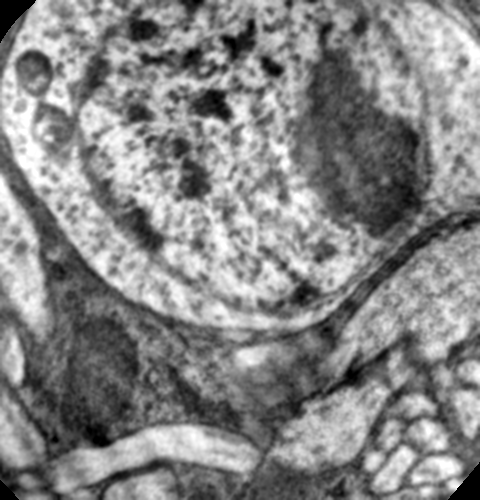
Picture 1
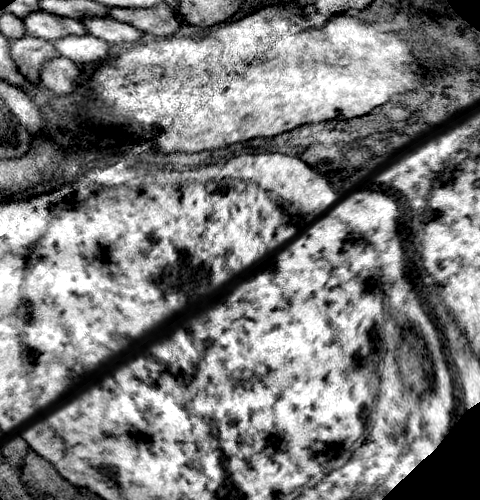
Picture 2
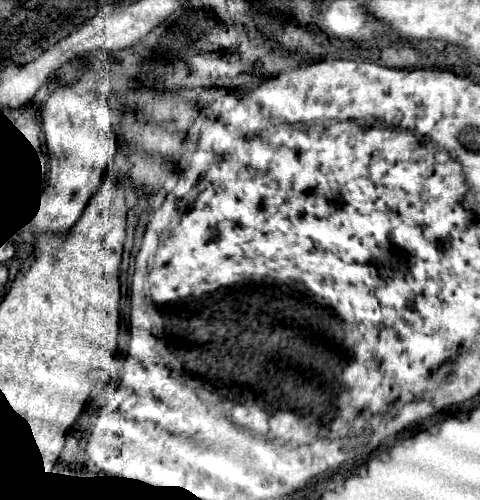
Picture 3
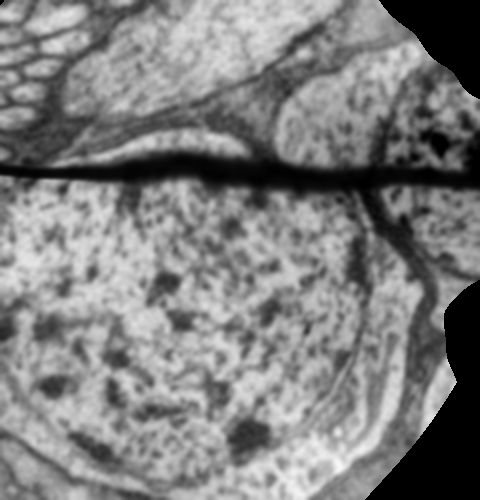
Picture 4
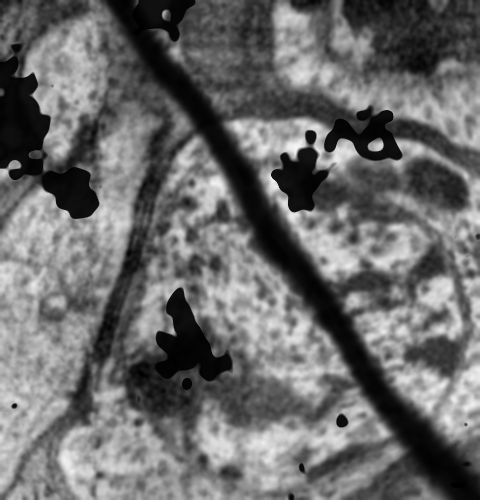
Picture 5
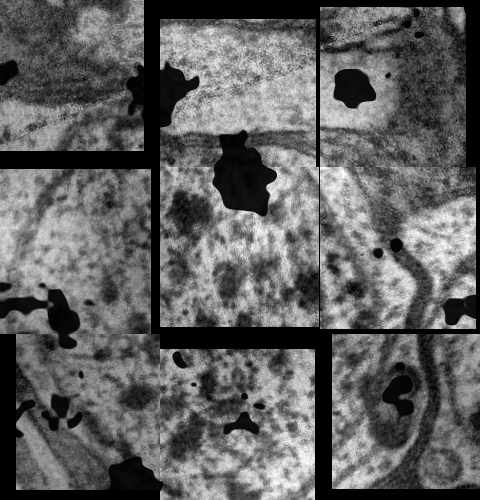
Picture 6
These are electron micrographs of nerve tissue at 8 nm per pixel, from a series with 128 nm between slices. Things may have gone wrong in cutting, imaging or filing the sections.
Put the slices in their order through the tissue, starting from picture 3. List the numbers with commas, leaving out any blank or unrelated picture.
3, 1, 5, 6, 2, 4

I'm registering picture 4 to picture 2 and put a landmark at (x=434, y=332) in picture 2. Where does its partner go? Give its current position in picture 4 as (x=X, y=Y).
(x=412, y=257)

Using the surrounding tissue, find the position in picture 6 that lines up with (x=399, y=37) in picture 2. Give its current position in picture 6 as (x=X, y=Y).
(x=440, y=53)

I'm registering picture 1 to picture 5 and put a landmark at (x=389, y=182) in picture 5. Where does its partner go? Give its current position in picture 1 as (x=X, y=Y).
(x=65, y=164)

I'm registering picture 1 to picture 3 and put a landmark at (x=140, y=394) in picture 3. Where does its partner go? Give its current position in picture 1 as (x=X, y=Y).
(x=454, y=191)

